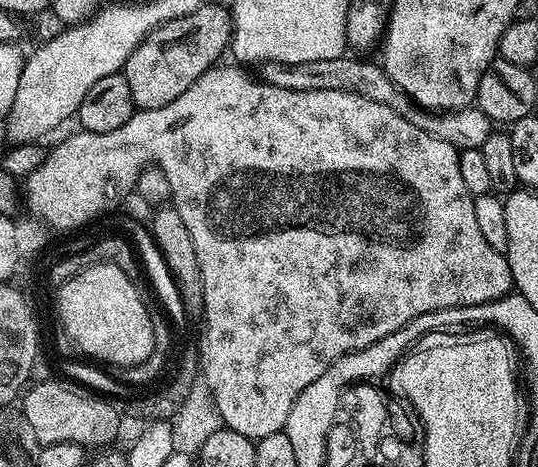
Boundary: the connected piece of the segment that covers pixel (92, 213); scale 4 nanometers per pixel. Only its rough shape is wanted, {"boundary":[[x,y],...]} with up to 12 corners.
{"boundary":[[236,64],[23,181],[80,230],[155,164],[226,429],[513,289],[461,154]]}

